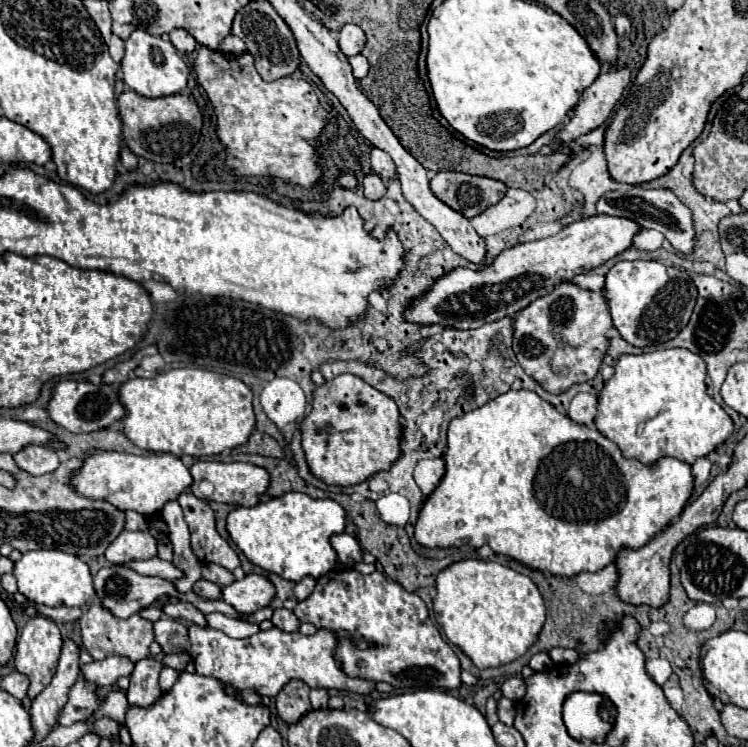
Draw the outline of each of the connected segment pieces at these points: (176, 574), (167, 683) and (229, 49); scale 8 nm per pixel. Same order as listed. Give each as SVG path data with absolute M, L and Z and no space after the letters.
M158 556L148 558L148 560L132 560L132 562L126 562L124 566L136 570L138 574L158 576L158 578L166 578L166 580L170 580L170 578L174 580L174 578L180 578L180 576L182 576L182 572L180 572L172 562L160 560Z
M164 668L164 670L160 672L160 688L162 688L164 694L174 686L176 678L178 678L178 672L172 670L172 668Z
M230 34L228 38L224 38L224 42L220 44L220 50L226 52L226 54L242 54L246 52L246 46L240 38L236 38L234 34Z

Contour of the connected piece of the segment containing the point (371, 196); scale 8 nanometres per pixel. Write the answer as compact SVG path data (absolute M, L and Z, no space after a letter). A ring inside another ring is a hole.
M368 174L368 176L364 178L362 186L364 186L364 196L366 196L368 200L380 200L380 198L386 194L386 186L384 186L384 182L380 180L378 174Z

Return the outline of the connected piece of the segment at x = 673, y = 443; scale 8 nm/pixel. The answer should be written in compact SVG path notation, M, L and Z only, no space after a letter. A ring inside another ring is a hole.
M668 348L636 356L624 354L614 370L614 376L604 384L602 394L598 396L598 414L594 422L598 432L618 444L626 458L636 456L642 464L654 464L656 460L670 456L694 464L698 458L708 456L716 446L726 442L732 434L732 418L706 394L706 364L698 354L684 348Z

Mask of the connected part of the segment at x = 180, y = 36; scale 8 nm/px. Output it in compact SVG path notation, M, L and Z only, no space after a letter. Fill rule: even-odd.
M172 30L170 32L170 42L180 54L192 54L196 50L196 40L186 32L186 30Z

